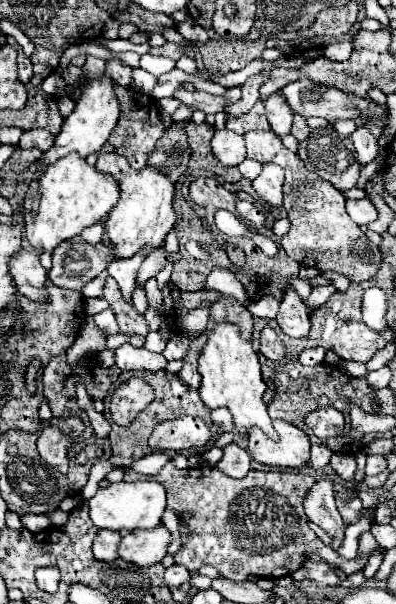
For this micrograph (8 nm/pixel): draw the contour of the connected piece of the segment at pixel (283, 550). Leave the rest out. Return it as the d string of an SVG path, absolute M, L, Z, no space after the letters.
M172 461L166 463L166 467L154 477L158 483L166 489L168 509L172 509L180 521L184 521L192 535L184 549L180 549L174 559L178 565L184 565L188 571L198 571L200 565L212 565L222 577L228 577L232 581L246 581L248 577L268 577L278 579L294 573L300 569L310 553L320 555L326 563L338 567L344 575L352 575L368 563L368 557L376 549L376 539L370 531L362 533L359 540L359 549L356 559L344 559L336 555L336 551L324 541L318 539L318 535L308 527L306 515L304 515L304 499L314 485L314 479L304 473L276 473L276 471L250 471L244 479L232 479L226 477L216 467L198 467L198 469L176 469Z

